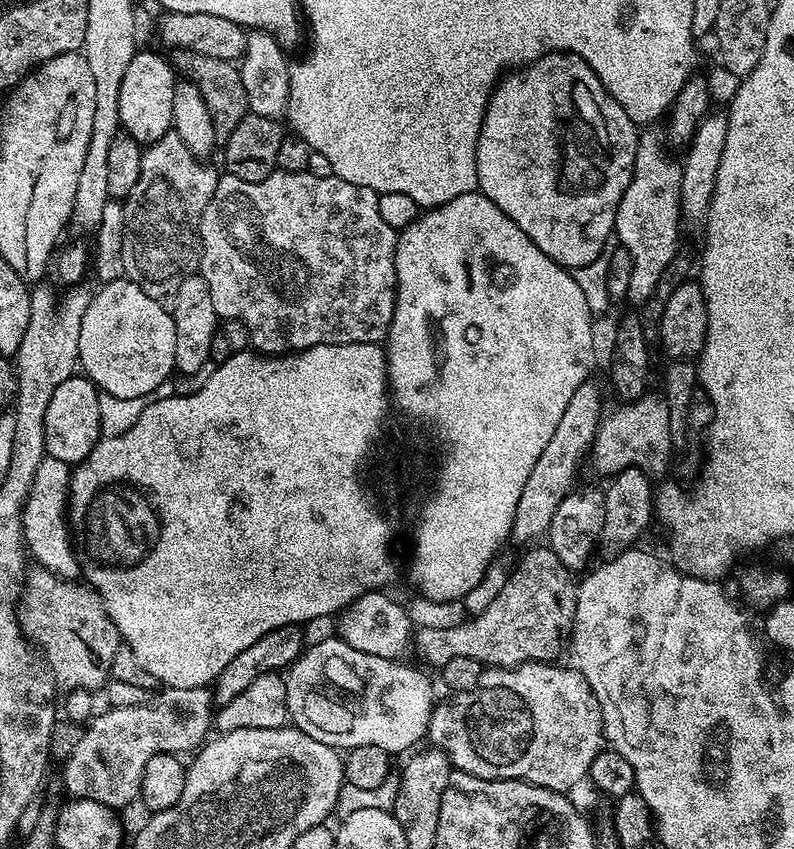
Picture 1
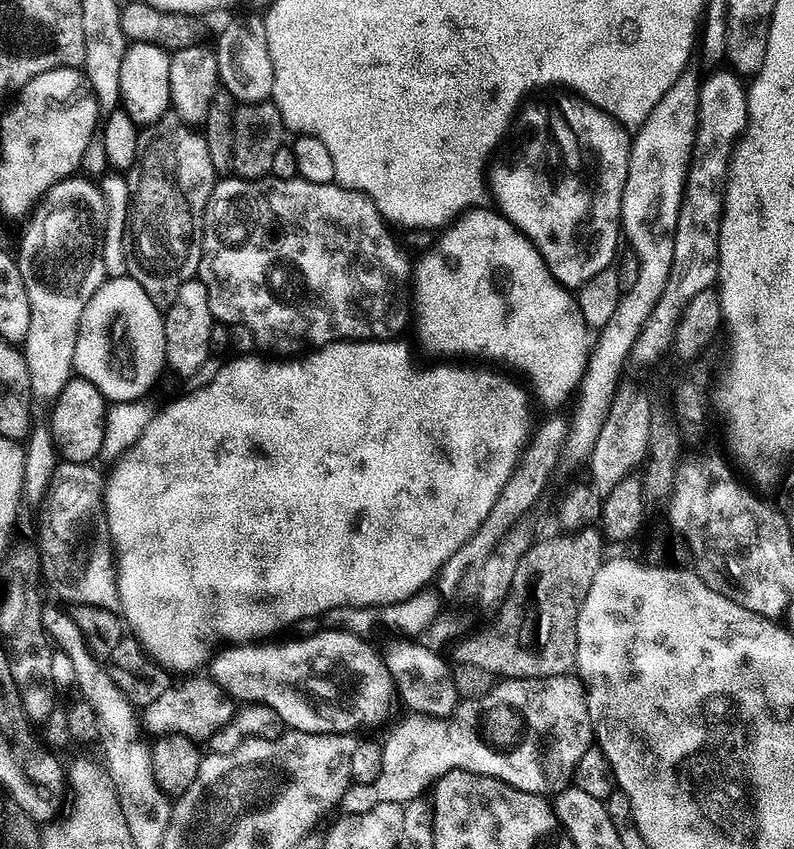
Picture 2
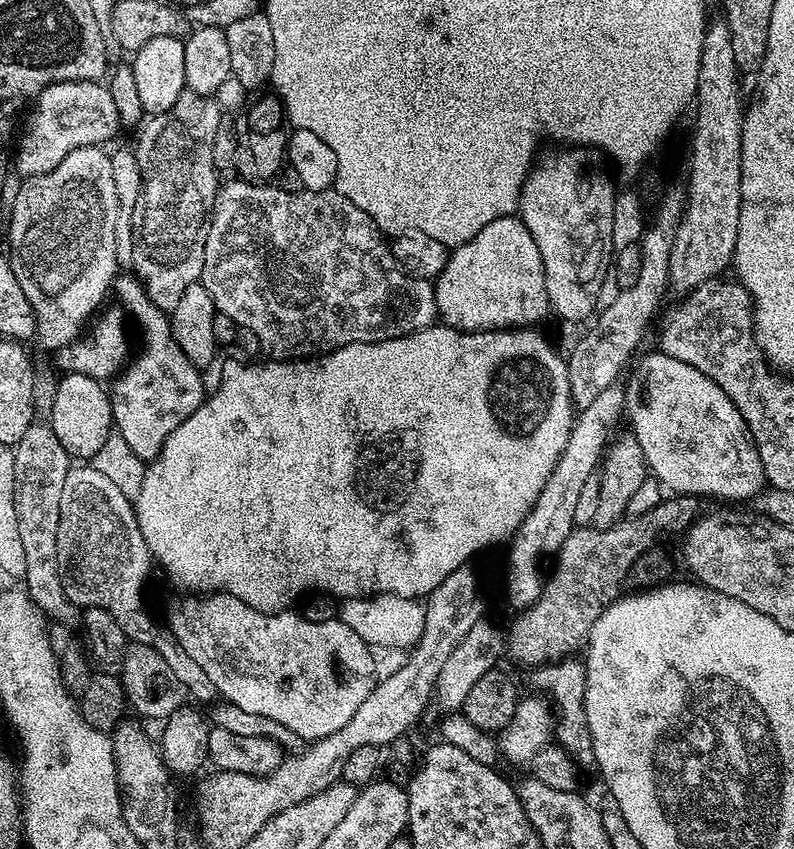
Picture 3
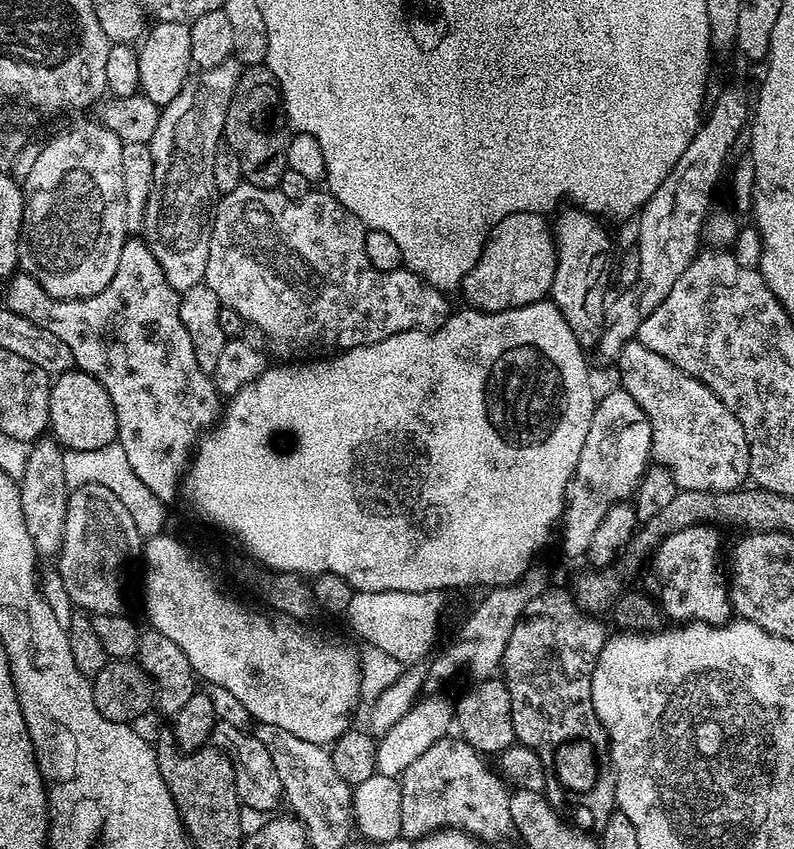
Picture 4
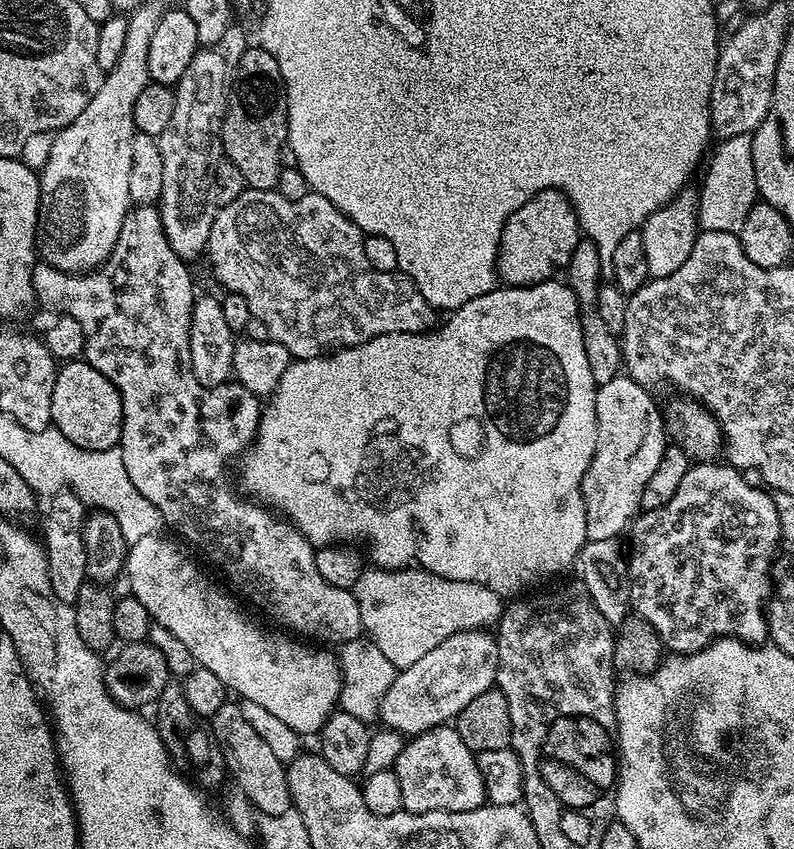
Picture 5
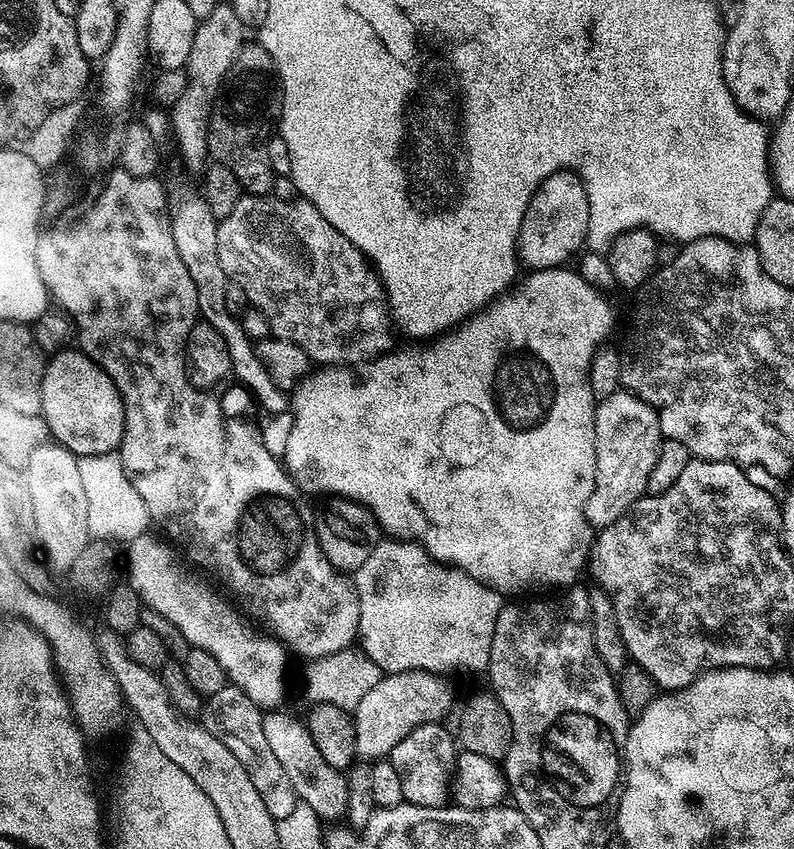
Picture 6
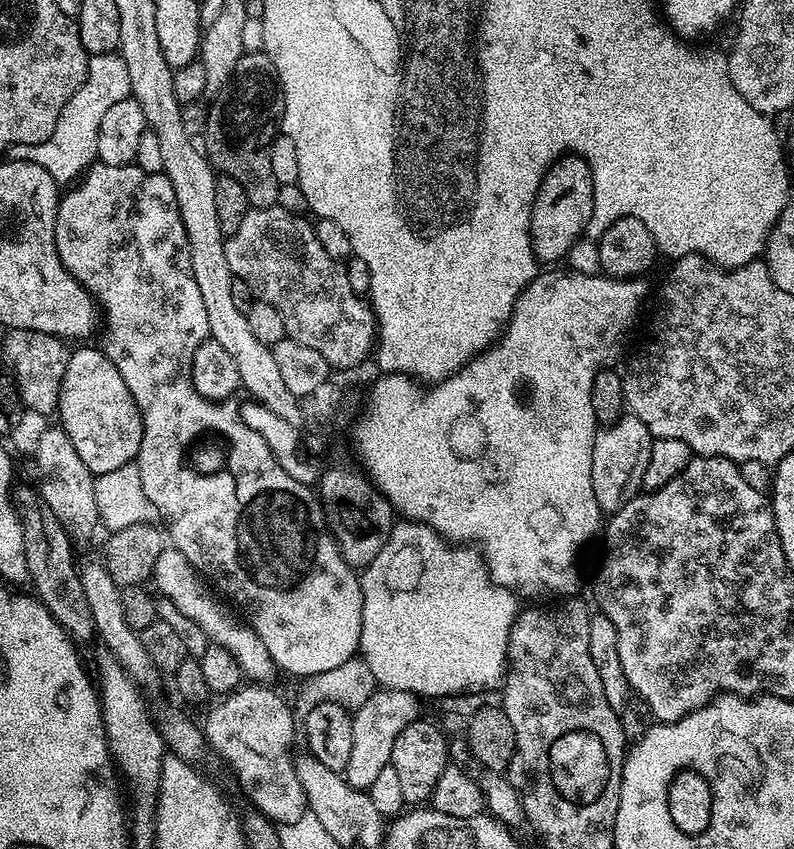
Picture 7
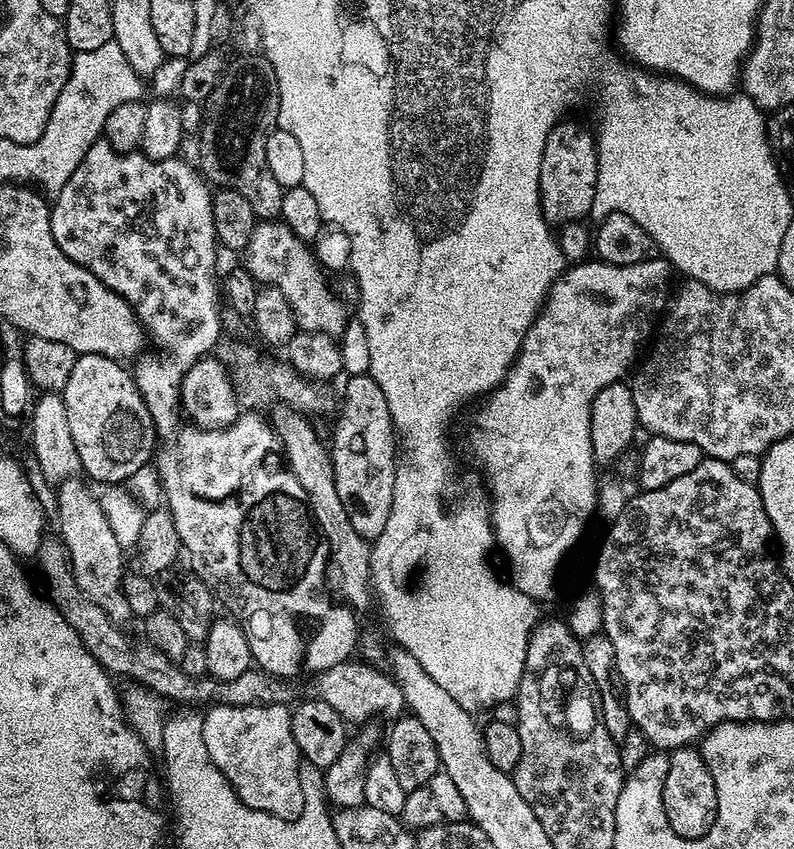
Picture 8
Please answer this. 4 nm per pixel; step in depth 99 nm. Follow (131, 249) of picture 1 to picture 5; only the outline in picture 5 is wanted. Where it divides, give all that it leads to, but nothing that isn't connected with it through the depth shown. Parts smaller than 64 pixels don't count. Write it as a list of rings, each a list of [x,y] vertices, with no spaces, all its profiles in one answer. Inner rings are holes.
[[[229,26],[218,42],[197,48],[186,74],[174,85],[174,115],[158,138],[162,150],[162,194],[158,201],[162,226],[174,254],[186,262],[205,255],[218,211],[214,166],[222,152],[220,127],[236,67],[250,46],[247,34],[236,27]]]

